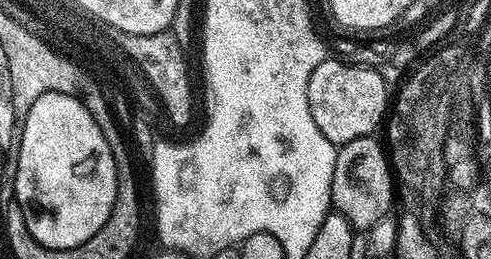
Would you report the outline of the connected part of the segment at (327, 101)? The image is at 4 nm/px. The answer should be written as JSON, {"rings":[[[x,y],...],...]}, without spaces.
{"rings":[[[354,62],[347,64],[323,64],[317,66],[309,78],[307,97],[309,114],[317,122],[317,130],[337,146],[353,142],[353,138],[372,135],[375,127],[384,123],[388,111],[383,109],[383,96],[389,85],[382,80],[375,66],[358,68]]]}

